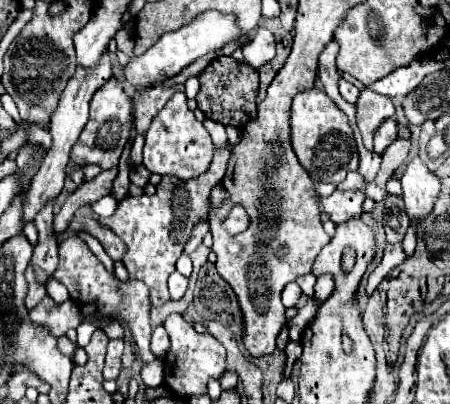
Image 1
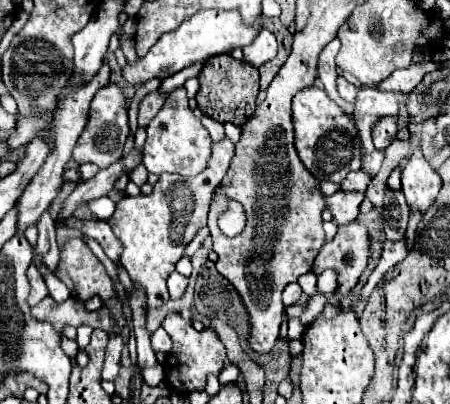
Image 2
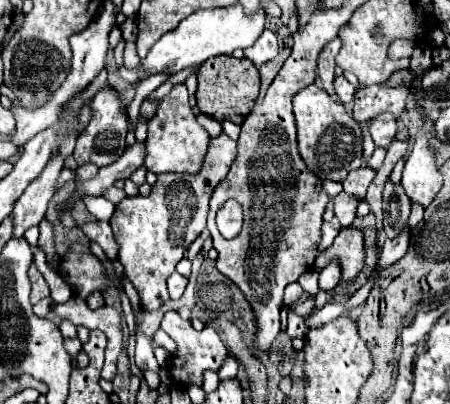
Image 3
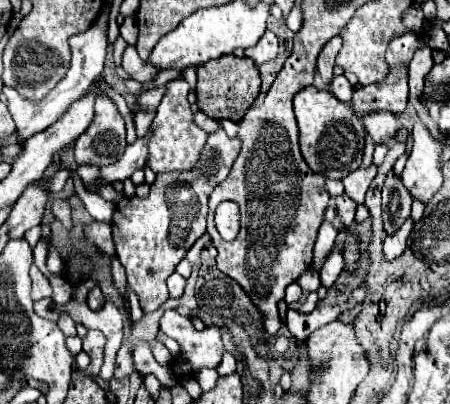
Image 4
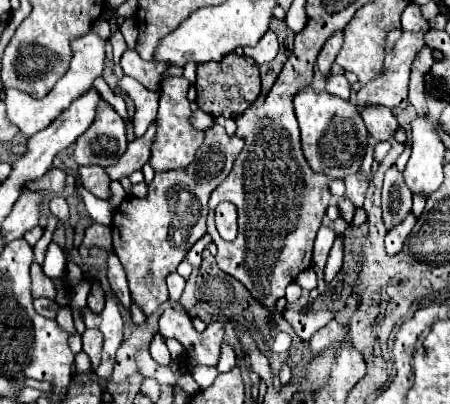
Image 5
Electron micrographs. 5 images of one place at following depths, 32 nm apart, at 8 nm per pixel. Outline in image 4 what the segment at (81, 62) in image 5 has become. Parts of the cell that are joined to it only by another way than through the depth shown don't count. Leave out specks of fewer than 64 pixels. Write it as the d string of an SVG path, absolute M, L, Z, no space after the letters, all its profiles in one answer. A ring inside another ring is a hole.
M108 8L102 10L102 14L98 16L98 20L88 28L88 32L72 36L70 38L70 48L72 48L72 62L70 68L66 72L66 76L56 84L56 88L40 102L32 102L26 96L18 94L14 88L6 88L4 86L4 94L8 98L8 112L16 124L16 134L22 140L28 140L30 136L34 136L36 132L46 130L50 124L54 124L68 108L74 100L78 100L80 96L84 96L86 92L90 92L92 84L96 82L96 78L102 74L104 70L104 58L106 58L106 46L108 46L108 38L106 38L106 26L108 26Z

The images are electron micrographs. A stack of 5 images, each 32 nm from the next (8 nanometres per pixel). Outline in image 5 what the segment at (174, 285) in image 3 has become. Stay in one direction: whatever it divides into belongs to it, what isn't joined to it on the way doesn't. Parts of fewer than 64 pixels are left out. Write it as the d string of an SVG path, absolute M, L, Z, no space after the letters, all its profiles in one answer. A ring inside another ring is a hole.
M174 272L174 274L170 274L170 276L166 278L166 282L168 282L170 298L172 298L172 300L178 300L178 298L180 298L180 294L182 294L182 290L184 290L186 280L184 280L184 278L182 278L178 272Z

